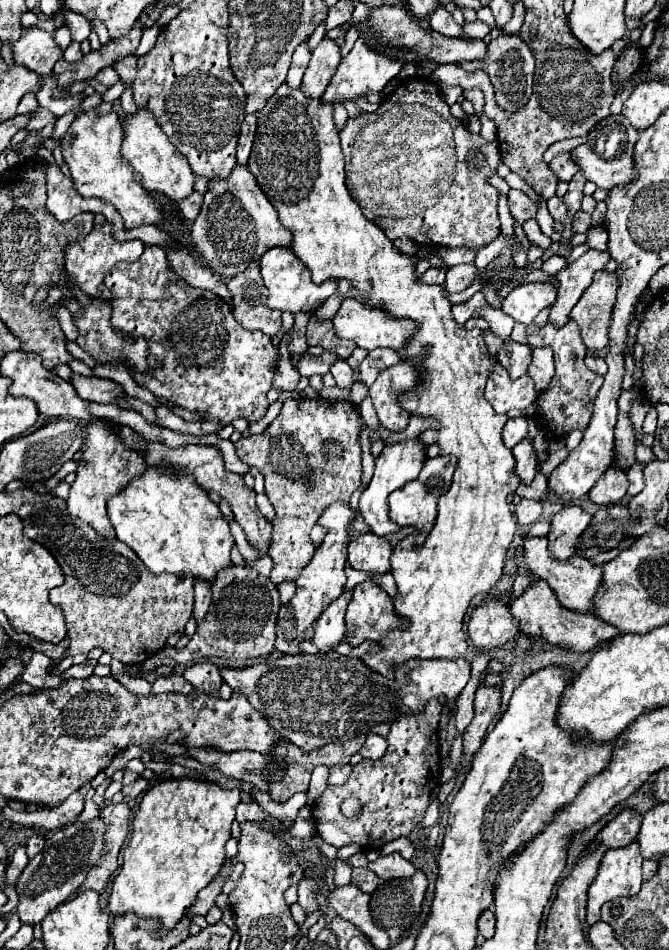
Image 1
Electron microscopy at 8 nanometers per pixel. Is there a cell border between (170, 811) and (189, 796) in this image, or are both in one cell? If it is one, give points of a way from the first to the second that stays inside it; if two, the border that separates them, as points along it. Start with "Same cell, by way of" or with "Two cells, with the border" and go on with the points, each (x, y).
Same cell, by way of (171, 809)

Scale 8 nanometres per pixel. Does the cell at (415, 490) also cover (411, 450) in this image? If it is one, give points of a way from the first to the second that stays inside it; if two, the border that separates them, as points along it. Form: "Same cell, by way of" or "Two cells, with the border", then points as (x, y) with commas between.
Two cells, with the border (402, 527), (395, 524), (389, 518), (389, 496), (397, 488), (401, 488), (407, 482), (417, 478), (421, 473), (423, 462), (426, 458)

